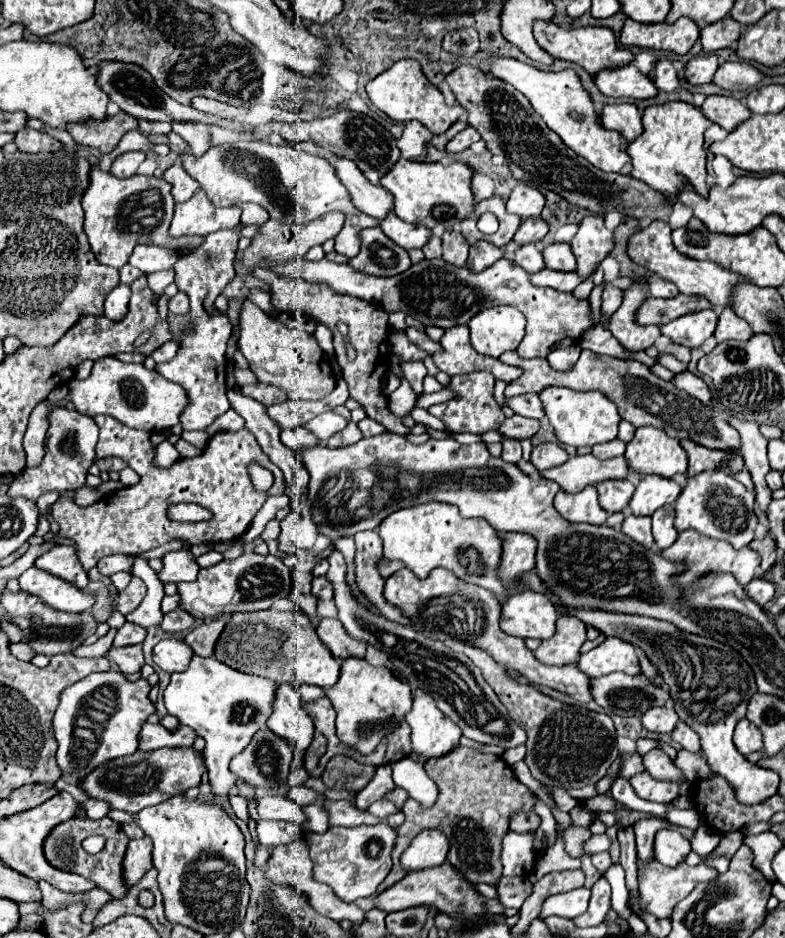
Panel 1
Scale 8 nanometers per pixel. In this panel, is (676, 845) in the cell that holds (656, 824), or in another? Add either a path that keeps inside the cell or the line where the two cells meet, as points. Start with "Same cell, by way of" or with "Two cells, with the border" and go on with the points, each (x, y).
Two cells, with the border (654, 859), (654, 839), (659, 830), (676, 830), (679, 831), (685, 838), (690, 840)

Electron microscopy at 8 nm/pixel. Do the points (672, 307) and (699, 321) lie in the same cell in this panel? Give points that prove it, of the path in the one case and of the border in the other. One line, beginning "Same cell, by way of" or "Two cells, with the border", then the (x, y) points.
Two cells, with the border (660, 327), (673, 320), (678, 320), (681, 316), (686, 316), (688, 313), (714, 309)

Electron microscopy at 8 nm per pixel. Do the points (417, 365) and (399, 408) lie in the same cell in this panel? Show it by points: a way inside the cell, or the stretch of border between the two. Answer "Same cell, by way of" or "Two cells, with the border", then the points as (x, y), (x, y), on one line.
Two cells, with the border (400, 365), (400, 369), (403, 373), (403, 378), (405, 378), (405, 380), (407, 380), (407, 382), (411, 385), (412, 391), (416, 395)

